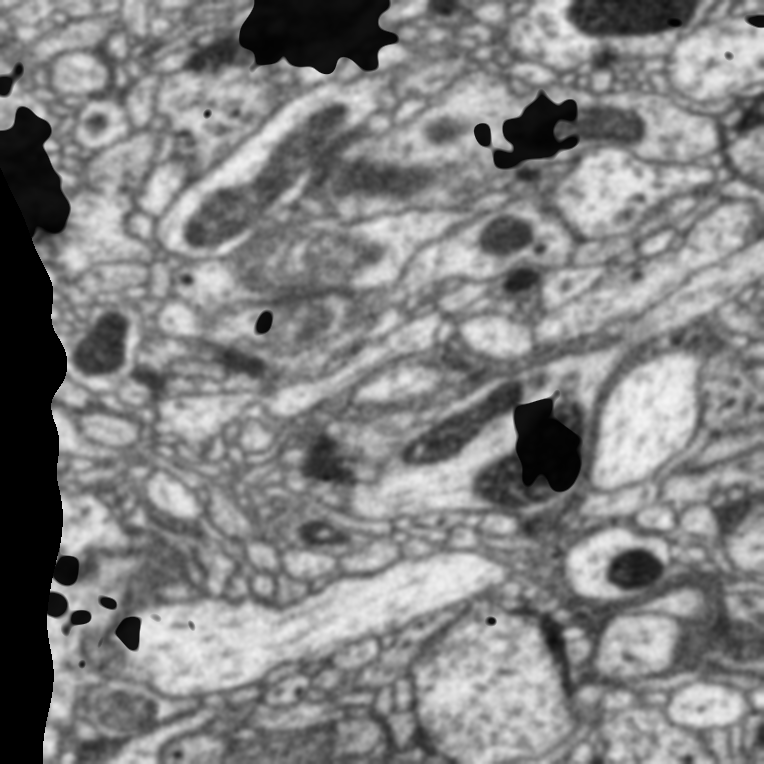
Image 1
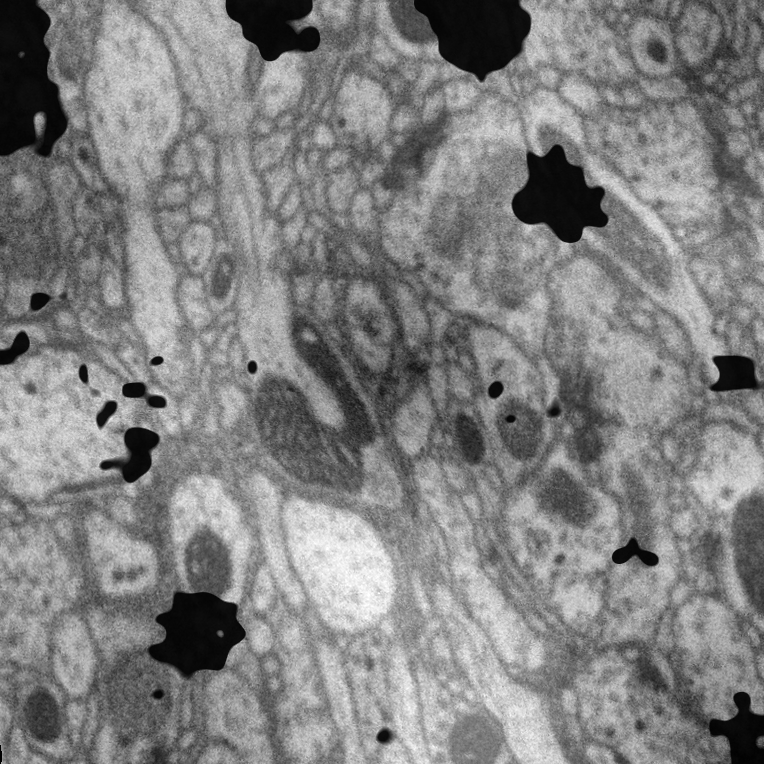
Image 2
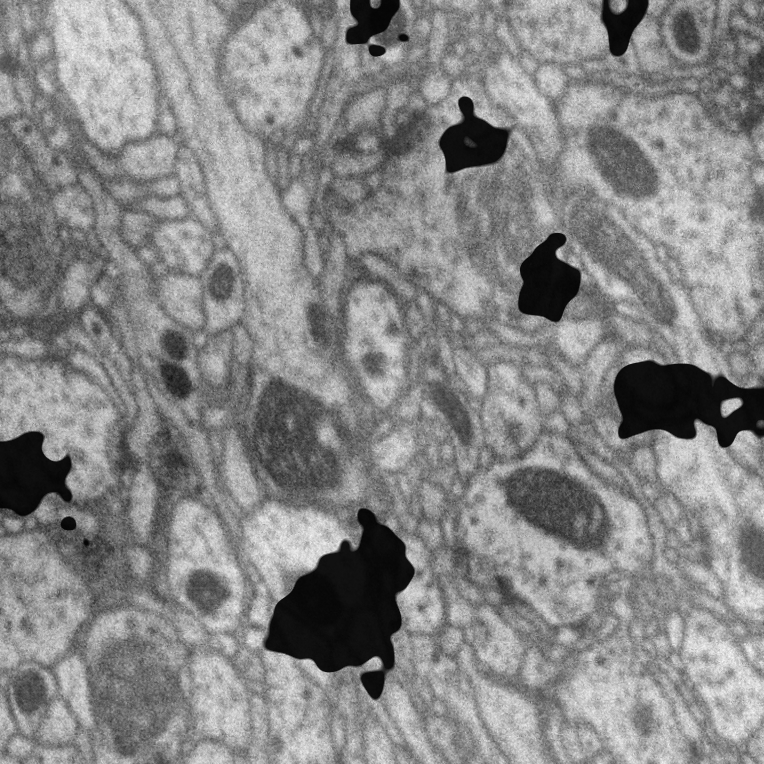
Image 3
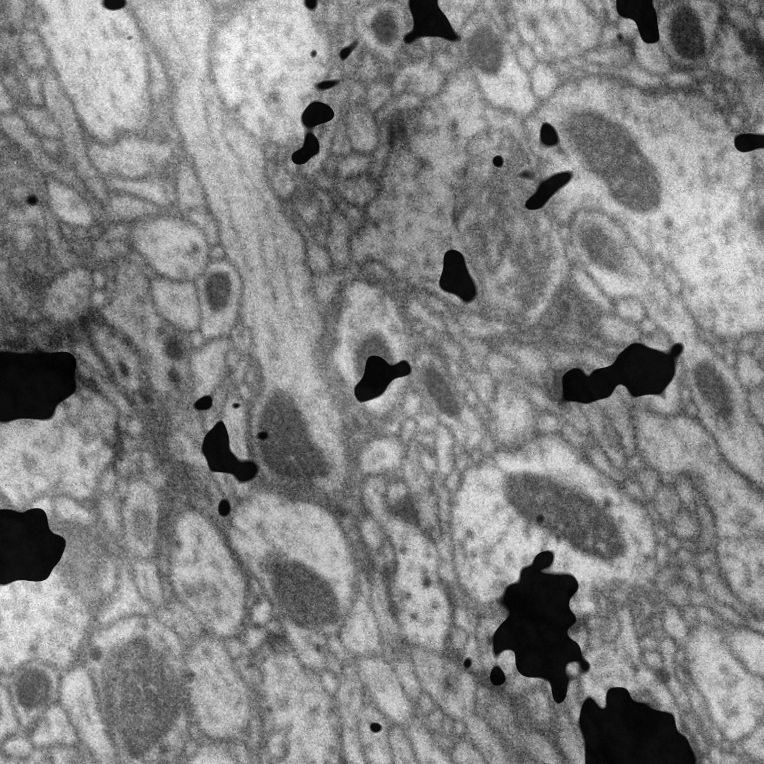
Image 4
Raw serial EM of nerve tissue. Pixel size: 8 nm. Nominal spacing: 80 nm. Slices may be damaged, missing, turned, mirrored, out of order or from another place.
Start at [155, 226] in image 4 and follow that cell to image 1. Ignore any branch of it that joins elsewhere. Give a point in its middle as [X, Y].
[307, 566]

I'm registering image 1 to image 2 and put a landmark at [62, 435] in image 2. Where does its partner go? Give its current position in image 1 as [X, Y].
[513, 689]

